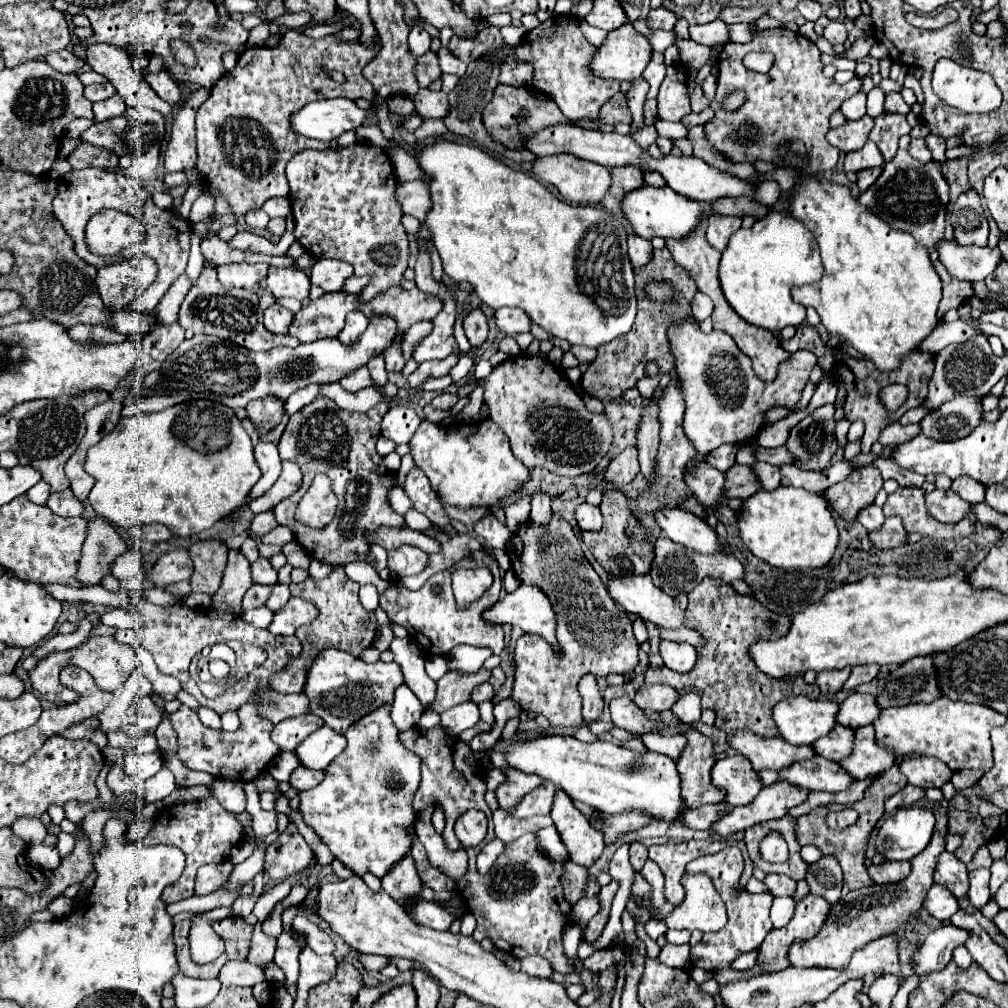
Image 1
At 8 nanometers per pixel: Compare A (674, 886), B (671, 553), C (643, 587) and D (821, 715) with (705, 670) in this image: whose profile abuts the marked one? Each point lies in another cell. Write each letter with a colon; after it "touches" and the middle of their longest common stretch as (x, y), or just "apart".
A: apart
B: touches (709, 577)
C: touches (685, 618)
D: touches (782, 699)

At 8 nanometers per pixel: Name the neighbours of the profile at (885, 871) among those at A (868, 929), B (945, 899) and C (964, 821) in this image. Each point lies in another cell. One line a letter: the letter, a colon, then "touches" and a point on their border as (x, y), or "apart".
A: touches (896, 881)
B: apart
C: apart

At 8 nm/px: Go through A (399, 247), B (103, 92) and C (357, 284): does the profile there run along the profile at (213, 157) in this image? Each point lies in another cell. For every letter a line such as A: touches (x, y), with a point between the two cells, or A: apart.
A: touches (285, 174)
B: apart
C: apart

